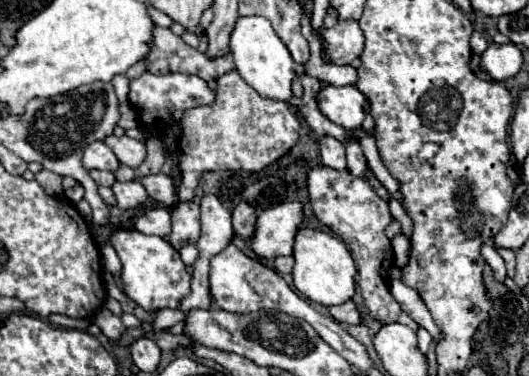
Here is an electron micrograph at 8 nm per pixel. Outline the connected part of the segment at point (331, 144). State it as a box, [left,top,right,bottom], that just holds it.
[320,137,346,169]

